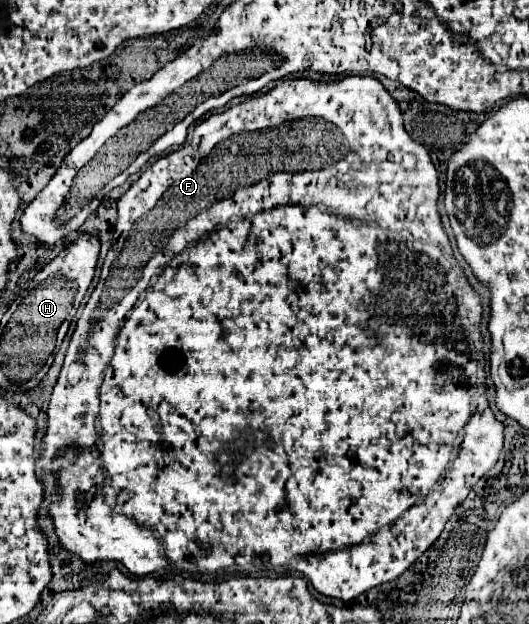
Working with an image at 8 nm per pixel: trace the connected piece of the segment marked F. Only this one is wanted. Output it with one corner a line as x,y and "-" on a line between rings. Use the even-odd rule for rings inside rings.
346,76
346,78
342,78
342,80
332,80
332,82
318,82
318,80
312,80
312,78
290,78
290,80
282,80
282,82
278,82
268,94
262,94
262,96
252,96
252,98
246,98
244,102
240,102
240,104
236,104
236,106
232,106
232,108
228,108
226,112
222,112
222,114
212,114
212,116
208,116
206,120
202,120
202,122
198,122
196,126
194,126
194,136
192,136
192,142
190,144
186,144
186,146
182,146
180,150
176,150
176,152
170,152
170,154
166,154
166,156
160,156
158,160
154,160
154,164
146,170
146,172
142,172
142,176
138,178
138,182
134,182
130,188
128,188
128,192
124,192
122,196
120,196
120,200
118,200
118,220
116,220
116,226
114,226
114,240
112,240
112,248
108,250
108,256
106,256
106,260
104,260
104,264
102,264
102,274
100,274
100,280
98,280
98,286
94,288
94,292
92,292
92,296
90,296
90,300
86,302
86,306
84,306
84,310
82,310
82,314
80,314
80,318
78,318
78,322
76,322
76,330
74,330
74,334
72,334
72,338
70,338
70,346
68,346
68,350
66,350
66,358
64,358
64,364
62,364
62,372
60,372
60,376
58,376
58,382
56,382
56,386
54,386
54,390
52,390
52,398
50,398
50,406
48,406
48,428
46,428
46,436
42,438
42,452
40,452
40,460
38,460
38,464
42,466
42,470
44,472
52,472
54,474
54,478
56,478
56,488
54,488
54,502
48,506
48,518
52,520
52,524
54,524
54,532
56,532
56,536
58,536
58,540
60,540
60,546
66,550
66,552
70,552
70,554
76,554
78,558
82,558
86,564
92,564
92,562
98,562
98,560
116,560
116,562
122,562
128,570
130,570
130,574
134,574
134,576
146,576
146,574
152,574
152,572
156,572
156,570
162,570
168,562
178,562
178,560
190,560
190,562
194,562
198,568
202,568
202,570
206,570
206,572
220,572
220,570
228,570
230,566
234,566
236,564
236,568
238,570
242,570
242,572
246,572
246,574
250,574
250,572
254,572
254,568
256,570
264,570
264,568
276,568
276,566
284,566
284,564
288,564
288,562
296,562
294,564
294,570
298,570
298,572
302,572
310,582
312,582
312,586
314,586
314,590
316,592
320,592
320,594
324,594
324,596
330,596
330,598
338,598
338,600
344,600
344,602
350,602
350,600
354,600
354,598
358,598
360,594
364,594
364,592
368,592
370,588
374,588
374,586
380,586
380,584
386,584
386,582
392,582
392,580
396,580
404,570
408,570
436,540
438,540
438,536
442,534
442,530
444,530
444,524
450,520
450,516
452,516
452,512
466,500
466,496
468,496
468,492
472,490
472,486
488,472
488,470
492,470
494,468
494,464
498,462
498,458
500,458
500,452
502,452
502,444
504,444
504,426
502,426
502,422
498,422
496,418
494,418
494,412
490,410
490,406
488,406
488,400
484,400
484,398
478,398
476,402
474,402
474,412
470,410
470,402
472,402
472,396
476,394
476,390
478,390
478,386
476,386
476,372
478,372
478,362
476,362
476,356
478,356
478,344
482,342
482,332
480,332
480,324
482,324
482,298
480,298
480,294
470,286
470,282
468,282
468,278
466,278
466,274
464,274
464,270
460,268
460,264
458,264
458,260
456,260
456,256
454,256
454,252
452,252
452,246
450,246
449,238
445,232
444,224
442,224
441,216
438,212
438,198
440,198
440,180
438,180
438,172
436,172
436,168
434,168
434,164
432,164
432,160
430,160
430,154
428,154
428,150
422,146
422,144
418,144
418,142
414,142
412,138
410,138
410,134
404,130
404,124
402,124
402,112
400,112
400,106
398,106
398,102
388,94
388,90
382,86
382,82
378,80
378,78
372,78
372,76
-
314,160
320,160
322,164
326,164
326,168
322,168
322,170
310,170
310,162
314,162
-
350,166
358,166
358,170
350,170
-
350,218
354,218
354,220
360,220
360,222
370,222
370,224
376,224
376,226
368,226
368,224
358,224
358,222
352,222
-
162,228
176,228
174,232
172,232
172,250
168,252
168,254
164,254
164,256
170,256
170,260
168,260
168,264
162,268
162,272
160,272
160,276
158,274
154,274
154,266
158,266
164,258
162,258
162,248
158,250
158,254
148,262
148,246
162,246
-
174,250
178,250
180,254
176,254
176,256
172,256
172,252
-
130,274
150,274
150,282
154,282
154,278
156,278
156,282
154,284
150,284
148,288
146,288
146,292
144,292
144,296
142,296
142,300
138,302
138,296
140,296
140,288
130,280
-
98,388
100,388
100,426
102,426
102,432
100,432
100,440
102,440
102,454
100,454
100,458
102,458
102,462
104,462
104,468
103,466
99,468
100,470
95,472
89,472
88,468
87,470
77,476
70,476
72,474
72,470
70,470
70,466
66,466
66,468
54,468
54,460
58,460
58,458
62,458
62,452
66,450
66,448
70,448
72,444
94,444
96,442
96,418
98,418
98,406
94,406
94,398
98,398
-
464,426
466,426
466,432
464,432
464,440
462,440
462,450
460,450
460,454
458,454
458,458
454,460
454,462
450,462
450,456
452,456
452,450
454,450
454,442
456,442
456,436
464,430
-
106,470
106,474
108,474
108,480
110,480
110,486
112,486
112,490
116,492
116,502
118,502
118,506
120,506
120,510
122,510
122,514
126,514
126,516
122,516
122,514
116,514
108,504
104,504
104,500
102,498
94,498
92,496
94,492
97,489
101,489
104,486
104,479
106,478
106,474
104,472
-
70,478
77,478
77,483
74,484
74,482
70,482
-
308,554
320,554
320,556
324,556
326,554
326,558
304,558
302,562
298,562
302,556
308,556

